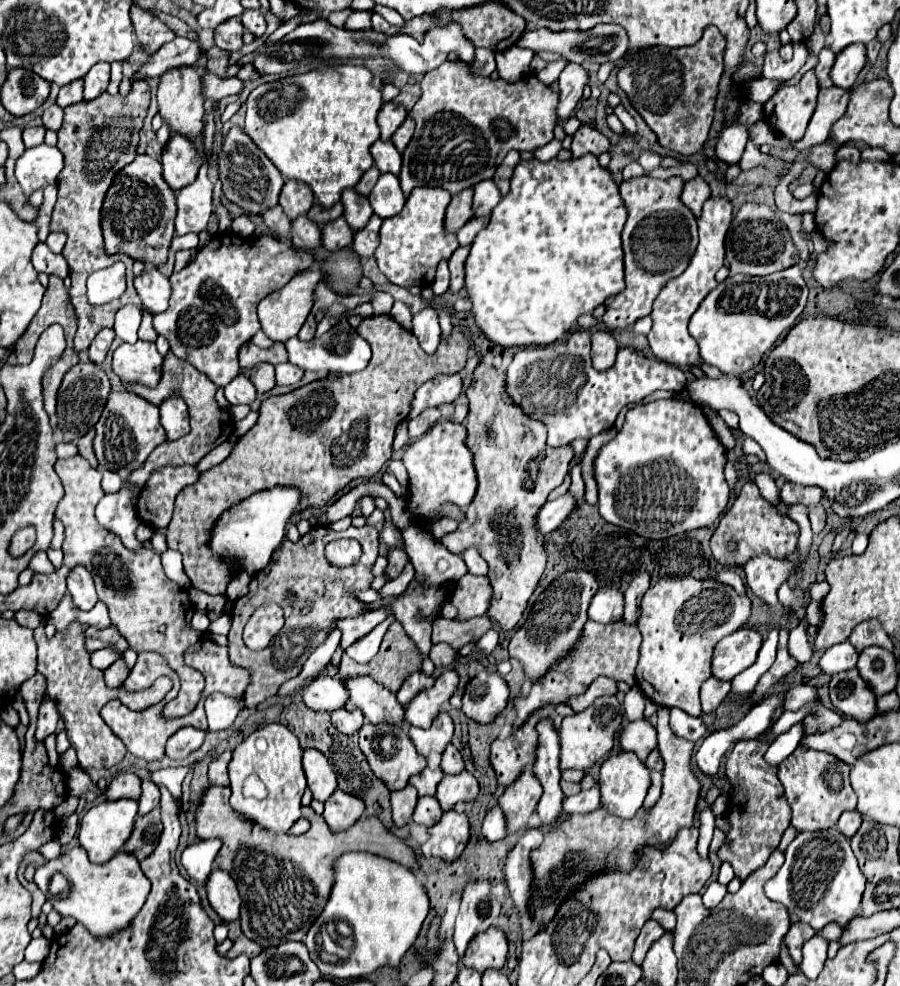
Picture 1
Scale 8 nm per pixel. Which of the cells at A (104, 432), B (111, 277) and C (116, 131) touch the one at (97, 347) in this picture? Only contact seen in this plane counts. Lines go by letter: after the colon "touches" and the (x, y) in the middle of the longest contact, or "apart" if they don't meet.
A: apart
B: apart
C: touches (94, 337)

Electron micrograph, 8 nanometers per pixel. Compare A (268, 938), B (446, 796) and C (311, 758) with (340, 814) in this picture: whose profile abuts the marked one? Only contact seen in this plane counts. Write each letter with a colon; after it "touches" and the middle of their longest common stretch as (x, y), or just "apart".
A: touches (340, 830)
B: apart
C: touches (330, 794)

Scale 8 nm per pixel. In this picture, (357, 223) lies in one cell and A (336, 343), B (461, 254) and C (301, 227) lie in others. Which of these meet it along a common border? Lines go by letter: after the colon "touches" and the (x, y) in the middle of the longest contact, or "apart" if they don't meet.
A: apart
B: apart
C: apart

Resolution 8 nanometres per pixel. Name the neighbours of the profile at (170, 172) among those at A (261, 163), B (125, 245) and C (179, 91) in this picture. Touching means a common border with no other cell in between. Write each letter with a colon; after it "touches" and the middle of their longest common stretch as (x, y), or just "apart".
A: apart
B: touches (164, 178)
C: touches (182, 135)

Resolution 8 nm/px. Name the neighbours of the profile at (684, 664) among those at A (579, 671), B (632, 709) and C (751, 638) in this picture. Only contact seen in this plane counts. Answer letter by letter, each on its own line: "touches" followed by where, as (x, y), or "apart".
A: touches (638, 653)
B: touches (641, 690)
C: touches (717, 643)

